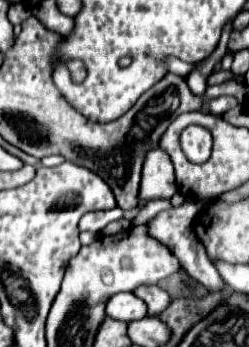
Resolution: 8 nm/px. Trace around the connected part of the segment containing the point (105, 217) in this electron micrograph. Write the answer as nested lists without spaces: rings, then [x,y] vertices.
[[[119,207],[111,209],[111,211],[95,211],[95,213],[87,213],[81,217],[79,221],[79,231],[93,231],[99,233],[107,223],[117,221],[123,217],[123,211]]]

